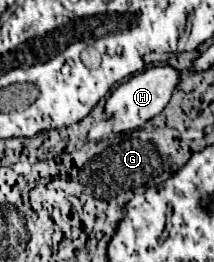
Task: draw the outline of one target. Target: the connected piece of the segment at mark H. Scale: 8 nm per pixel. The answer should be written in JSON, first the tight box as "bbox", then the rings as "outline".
{"bbox":[106,66,178,132],"outline":[[[160,66],[160,68],[150,68],[142,74],[132,76],[128,82],[120,84],[112,96],[106,102],[106,116],[112,120],[114,124],[114,132],[128,132],[128,130],[136,130],[140,128],[144,122],[148,122],[150,118],[154,118],[156,114],[160,114],[164,110],[164,106],[168,104],[172,90],[178,84],[178,72],[170,66]]]}

